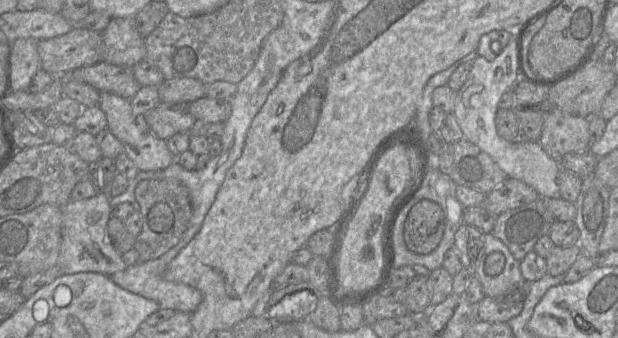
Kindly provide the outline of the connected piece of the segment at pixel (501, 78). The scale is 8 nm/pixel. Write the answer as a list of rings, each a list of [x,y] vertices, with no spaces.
[[[513,35],[494,60],[488,61],[478,56],[473,61],[466,82],[457,92],[453,114],[463,131],[464,138],[489,154],[508,178],[523,181],[536,190],[543,199],[559,197],[557,184],[557,176],[561,170],[559,162],[548,155],[538,141],[510,142],[499,136],[496,129],[498,103],[503,93],[513,88],[518,81],[517,70],[517,39]]]

